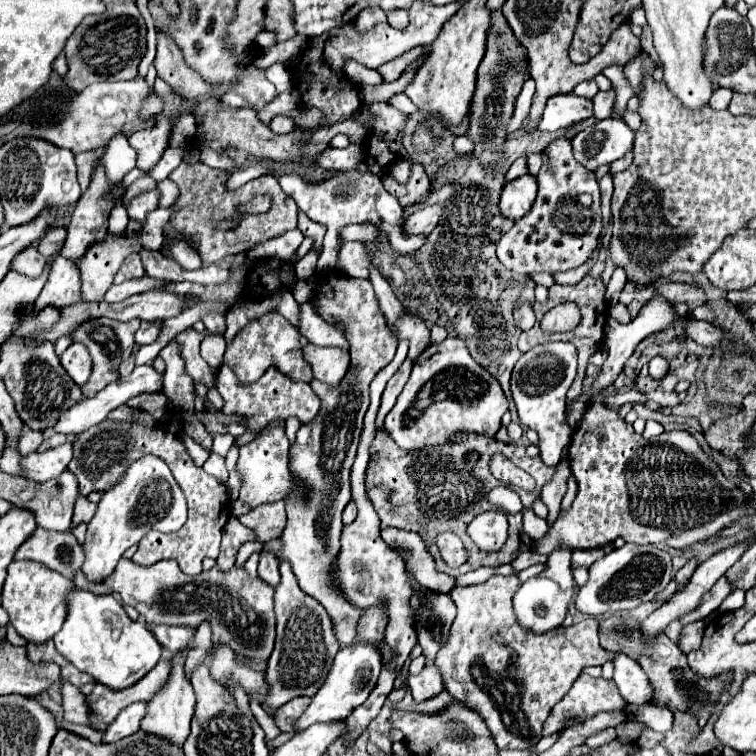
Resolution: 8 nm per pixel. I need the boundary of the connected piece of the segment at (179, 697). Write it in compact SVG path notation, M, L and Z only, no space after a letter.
M186 652L174 654L170 658L170 662L174 662L174 670L170 670L170 682L166 682L166 686L162 686L162 690L158 690L158 694L154 694L154 698L148 700L146 716L142 718L142 730L152 732L160 738L166 738L168 742L182 746L186 736L190 734L190 720L194 714L196 700L194 700L194 690L186 678L186 670L184 670Z

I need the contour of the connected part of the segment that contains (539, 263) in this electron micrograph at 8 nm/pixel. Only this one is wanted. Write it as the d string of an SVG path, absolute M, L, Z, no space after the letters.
M558 138L542 152L542 170L536 176L538 196L530 214L514 222L514 226L498 240L496 256L512 272L564 272L578 268L600 244L602 212L600 186L592 172L580 166L572 156L568 138Z

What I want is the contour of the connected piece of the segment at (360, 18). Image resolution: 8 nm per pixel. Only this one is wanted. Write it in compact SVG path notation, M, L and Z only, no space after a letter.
M372 6L361 11L354 20L354 24L356 24L358 30L370 30L374 24L386 21L387 18L384 10L378 8L378 6Z

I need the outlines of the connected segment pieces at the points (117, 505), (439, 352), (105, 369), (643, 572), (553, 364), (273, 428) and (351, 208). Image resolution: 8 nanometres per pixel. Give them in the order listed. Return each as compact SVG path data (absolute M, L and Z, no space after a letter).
M144 456L134 462L126 476L98 502L98 510L88 524L84 542L84 564L82 572L88 582L100 584L114 572L122 554L140 542L150 530L176 532L186 522L186 496L174 480L170 468L156 456Z
M448 336L444 342L428 346L416 358L410 380L386 416L384 426L400 448L414 450L444 444L460 432L478 432L494 438L506 410L508 400L500 382L484 366L474 362L460 338Z
M96 318L90 320L86 324L82 324L76 332L72 332L72 338L78 342L84 342L86 348L90 350L92 356L92 374L88 378L88 382L82 386L84 396L94 396L96 392L100 392L104 386L108 386L110 382L114 382L118 378L118 366L122 360L126 360L132 354L132 346L134 346L134 334L140 326L140 320L128 320L128 322L118 322L118 320L110 320L110 318Z
M624 544L612 550L588 568L588 582L580 586L576 594L576 610L590 616L600 616L606 612L632 610L644 602L650 602L660 590L672 580L672 558L668 552L656 546Z
M570 342L538 344L516 362L512 372L512 394L518 408L520 422L534 428L540 438L540 458L546 466L558 466L562 450L570 442L570 428L566 424L566 392L576 376L576 350Z
M284 420L270 422L260 436L240 448L240 458L238 458L238 472L244 480L242 490L240 490L240 500L248 502L252 508L258 504L272 504L278 502L286 496L286 492L292 488L292 476L288 470L288 448L290 442L284 432Z
M350 170L339 173L334 177L316 184L306 183L300 176L295 174L287 174L278 177L278 182L290 198L294 198L298 208L306 212L306 216L312 222L318 222L326 228L324 234L324 250L318 258L318 270L334 270L336 268L336 260L338 260L338 230L348 226L348 224L362 224L362 222L372 222L378 230L382 230L392 248L398 254L414 254L424 242L426 236L416 234L416 236L406 236L402 230L402 222L404 222L404 208L400 206L400 202L388 194L380 182L380 178L370 171L362 172L359 170Z

